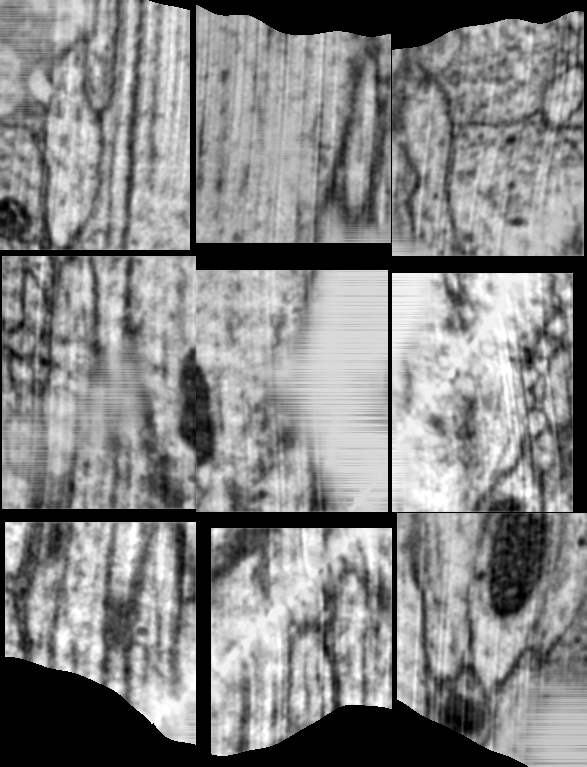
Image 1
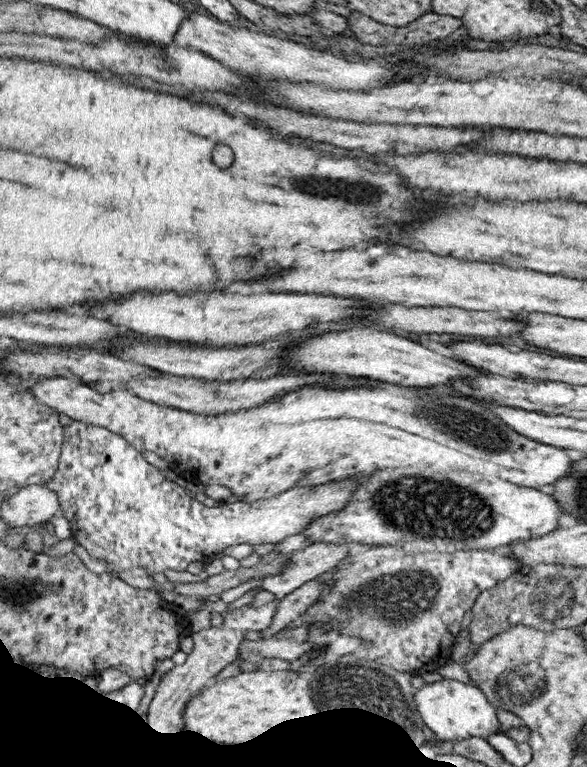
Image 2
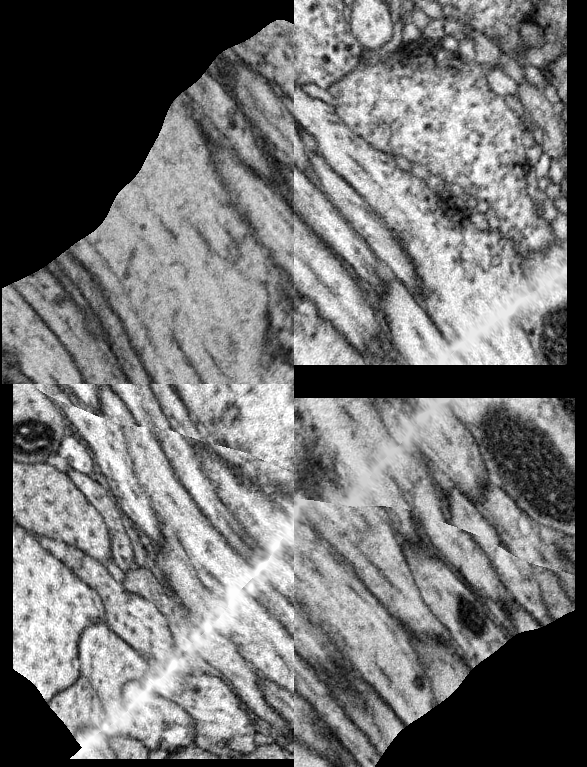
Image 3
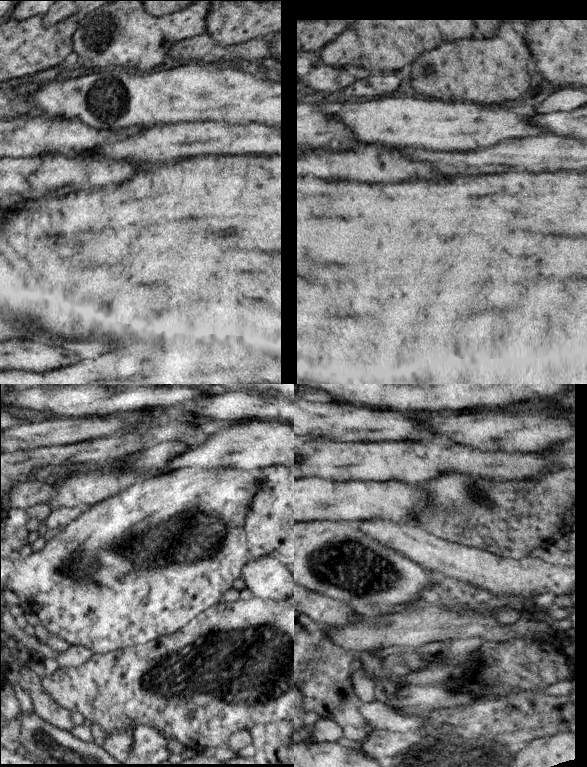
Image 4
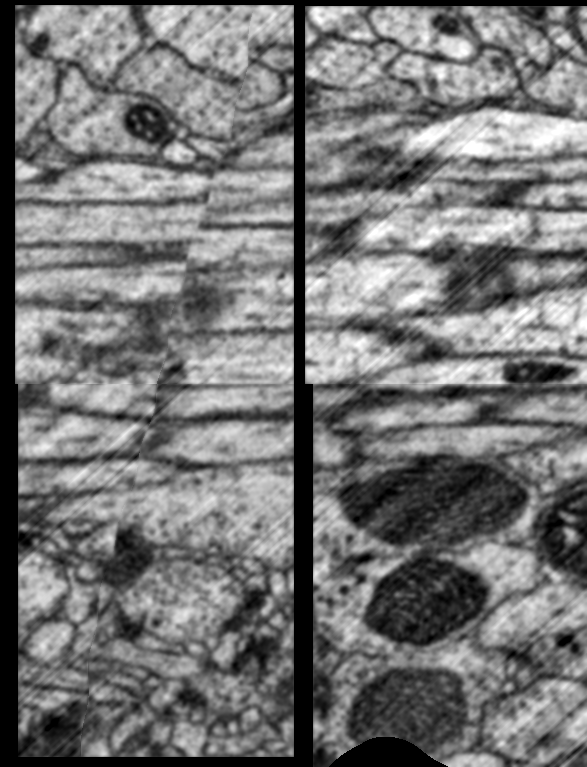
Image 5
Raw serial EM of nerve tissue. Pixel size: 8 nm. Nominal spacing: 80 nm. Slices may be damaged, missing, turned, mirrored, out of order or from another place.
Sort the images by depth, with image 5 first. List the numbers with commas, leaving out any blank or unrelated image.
5, 3, 2, 1, 4

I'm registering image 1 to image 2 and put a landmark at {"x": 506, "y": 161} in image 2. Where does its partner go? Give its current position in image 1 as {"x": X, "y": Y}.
{"x": 145, "y": 568}

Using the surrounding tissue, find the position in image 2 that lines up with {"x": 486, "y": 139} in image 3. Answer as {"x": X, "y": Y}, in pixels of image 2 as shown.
{"x": 168, "y": 535}

